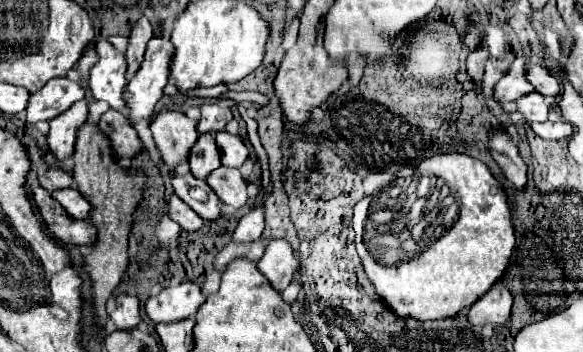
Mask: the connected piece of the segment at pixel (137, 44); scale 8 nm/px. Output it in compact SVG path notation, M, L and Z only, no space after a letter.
M141 17L133 29L131 29L131 35L129 35L129 47L125 51L125 59L129 63L129 69L127 73L129 75L135 75L141 61L143 61L143 55L145 55L145 49L147 49L147 41L151 39L153 35L153 29L151 29L151 23L147 17Z

